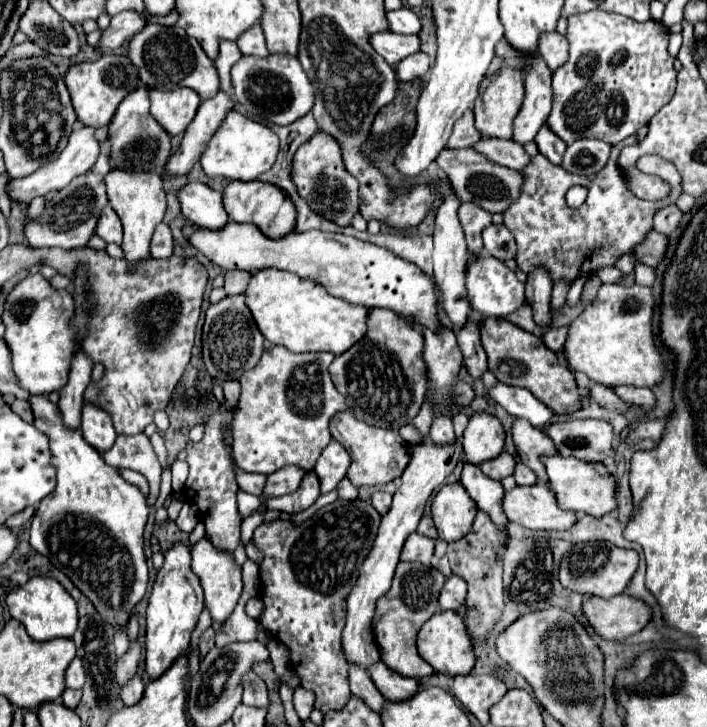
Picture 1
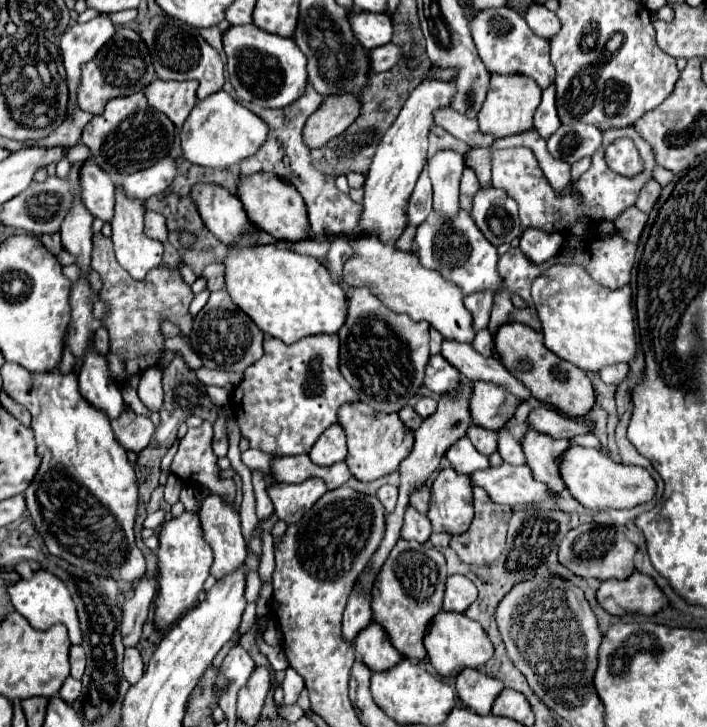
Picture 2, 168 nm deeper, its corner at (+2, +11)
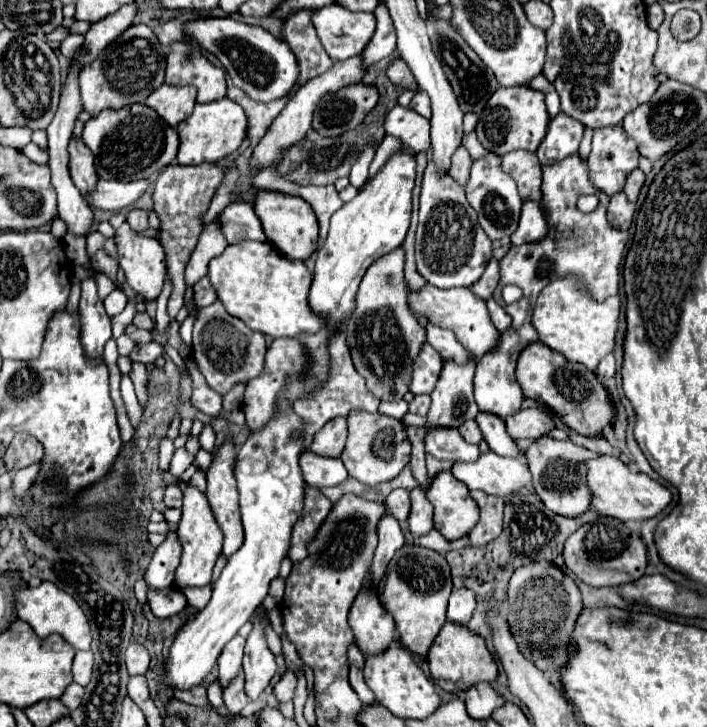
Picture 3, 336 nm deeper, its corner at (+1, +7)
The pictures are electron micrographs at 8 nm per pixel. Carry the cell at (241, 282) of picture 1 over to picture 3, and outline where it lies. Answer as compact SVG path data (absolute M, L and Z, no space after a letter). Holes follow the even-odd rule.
M203 277L201 281L197 281L193 289L195 289L195 303L197 303L197 307L207 307L213 301L217 301L217 293L215 293L209 277Z

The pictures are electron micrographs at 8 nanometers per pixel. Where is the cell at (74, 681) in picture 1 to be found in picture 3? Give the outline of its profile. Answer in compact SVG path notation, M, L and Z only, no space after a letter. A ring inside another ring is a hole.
M77 651L73 659L73 679L81 687L85 687L93 673L93 653L91 651Z

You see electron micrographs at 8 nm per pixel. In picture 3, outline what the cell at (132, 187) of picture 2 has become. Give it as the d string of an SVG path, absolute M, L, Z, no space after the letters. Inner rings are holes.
M101 179L95 193L87 199L91 207L109 209L109 211L123 211L129 205L133 205L149 187L147 179L141 181L105 181Z

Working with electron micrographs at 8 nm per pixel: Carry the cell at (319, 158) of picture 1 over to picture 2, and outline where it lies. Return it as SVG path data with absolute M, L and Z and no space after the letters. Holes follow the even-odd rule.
M326 97L304 127L304 141L310 149L326 145L332 137L344 133L360 115L358 97Z

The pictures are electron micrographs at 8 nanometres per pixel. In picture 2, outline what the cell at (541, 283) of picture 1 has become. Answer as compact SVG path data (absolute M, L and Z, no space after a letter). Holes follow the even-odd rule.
M526 229L520 233L520 249L534 263L544 263L560 251L560 233L544 233L542 229Z

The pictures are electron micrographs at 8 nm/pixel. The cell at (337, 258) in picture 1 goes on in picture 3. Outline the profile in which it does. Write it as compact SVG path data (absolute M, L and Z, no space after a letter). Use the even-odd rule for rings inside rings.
M425 283L421 289L409 289L407 291L407 303L409 309L417 315L425 315L427 321L441 329L449 329L457 335L457 339L469 349L475 357L483 357L487 351L491 351L499 339L499 331L493 327L485 303L471 293L471 289L449 289L441 291L429 283Z

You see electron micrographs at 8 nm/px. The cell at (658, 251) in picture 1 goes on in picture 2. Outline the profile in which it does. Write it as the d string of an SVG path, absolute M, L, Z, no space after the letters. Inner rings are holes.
M632 207L632 209L626 209L624 213L620 213L620 217L616 217L616 221L612 221L612 223L614 223L616 231L622 233L622 237L626 241L636 243L642 235L642 229L644 229L646 221L648 221L648 215L642 213L640 209Z

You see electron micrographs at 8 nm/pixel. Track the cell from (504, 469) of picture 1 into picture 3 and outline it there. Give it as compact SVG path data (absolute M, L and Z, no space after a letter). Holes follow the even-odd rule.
M465 421L459 429L459 433L463 435L463 439L467 443L473 443L473 445L479 445L483 441L483 435L481 435L481 429L477 425L477 421Z

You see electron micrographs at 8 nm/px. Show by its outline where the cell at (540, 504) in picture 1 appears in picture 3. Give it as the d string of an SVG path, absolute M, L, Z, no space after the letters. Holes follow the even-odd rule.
M493 451L481 453L475 463L457 463L451 473L469 489L481 489L495 497L511 497L531 483L531 471L525 461L497 457Z

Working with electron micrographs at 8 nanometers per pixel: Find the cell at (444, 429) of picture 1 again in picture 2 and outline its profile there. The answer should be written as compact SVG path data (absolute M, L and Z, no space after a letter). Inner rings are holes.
M422 397L422 399L418 399L416 401L416 405L414 405L414 409L416 409L416 413L420 415L420 417L428 417L428 415L432 415L434 411L436 411L436 399L432 399L432 397Z

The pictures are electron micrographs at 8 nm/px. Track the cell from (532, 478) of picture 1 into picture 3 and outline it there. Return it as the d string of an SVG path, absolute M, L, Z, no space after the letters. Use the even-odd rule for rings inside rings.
M479 413L477 423L483 431L483 439L487 445L501 457L521 457L517 441L509 437L505 421L501 417L493 417L491 413Z

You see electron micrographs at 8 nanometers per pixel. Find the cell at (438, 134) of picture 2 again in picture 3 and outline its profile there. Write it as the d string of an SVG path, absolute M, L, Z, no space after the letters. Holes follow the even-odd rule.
M395 105L387 117L385 117L385 131L387 135L393 135L403 141L405 147L409 147L415 153L427 153L431 147L431 135L429 135L429 119L421 117L409 107Z

